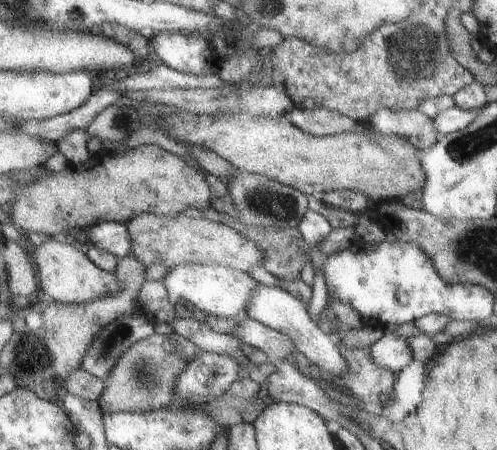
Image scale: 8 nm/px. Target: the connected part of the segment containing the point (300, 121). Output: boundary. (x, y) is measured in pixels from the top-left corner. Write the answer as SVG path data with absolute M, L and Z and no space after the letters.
M328 107L294 109L284 117L304 133L310 133L314 137L332 137L332 135L356 131L356 127L360 125L356 119L350 119L348 115Z

